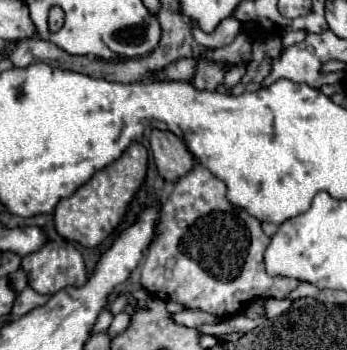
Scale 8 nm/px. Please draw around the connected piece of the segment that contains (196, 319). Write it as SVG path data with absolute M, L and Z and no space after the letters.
M182 310L182 312L170 314L170 316L172 316L172 322L176 322L180 326L188 326L188 328L194 328L194 326L200 326L200 324L220 322L220 318L206 314L206 312L198 312L198 310Z

